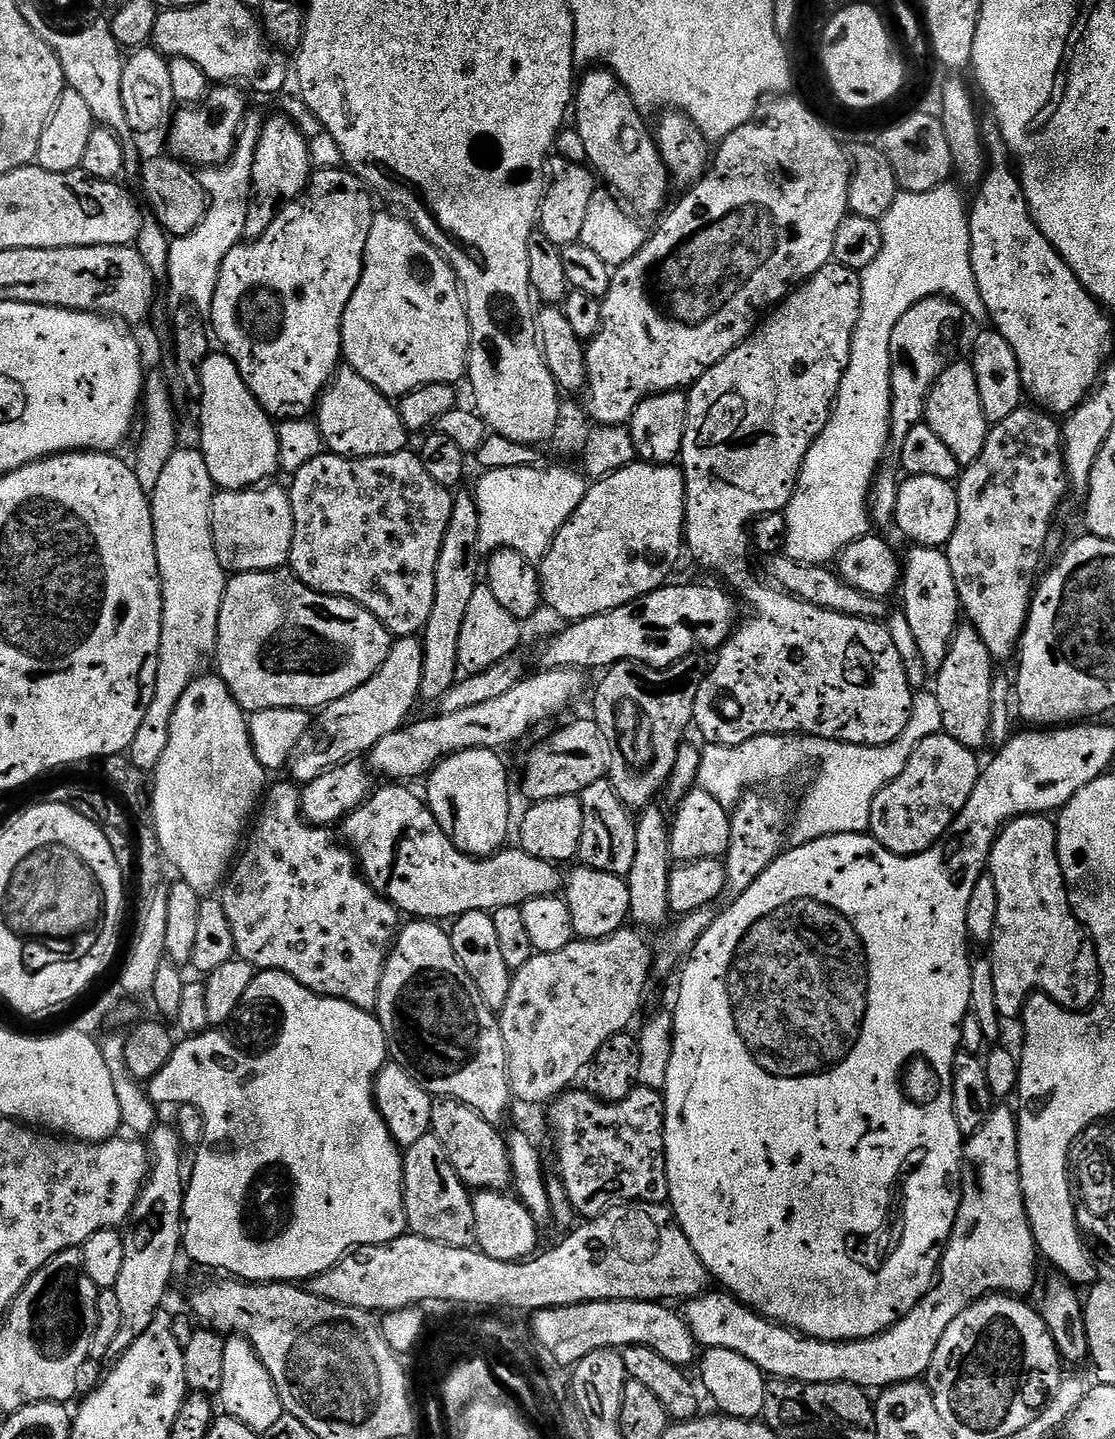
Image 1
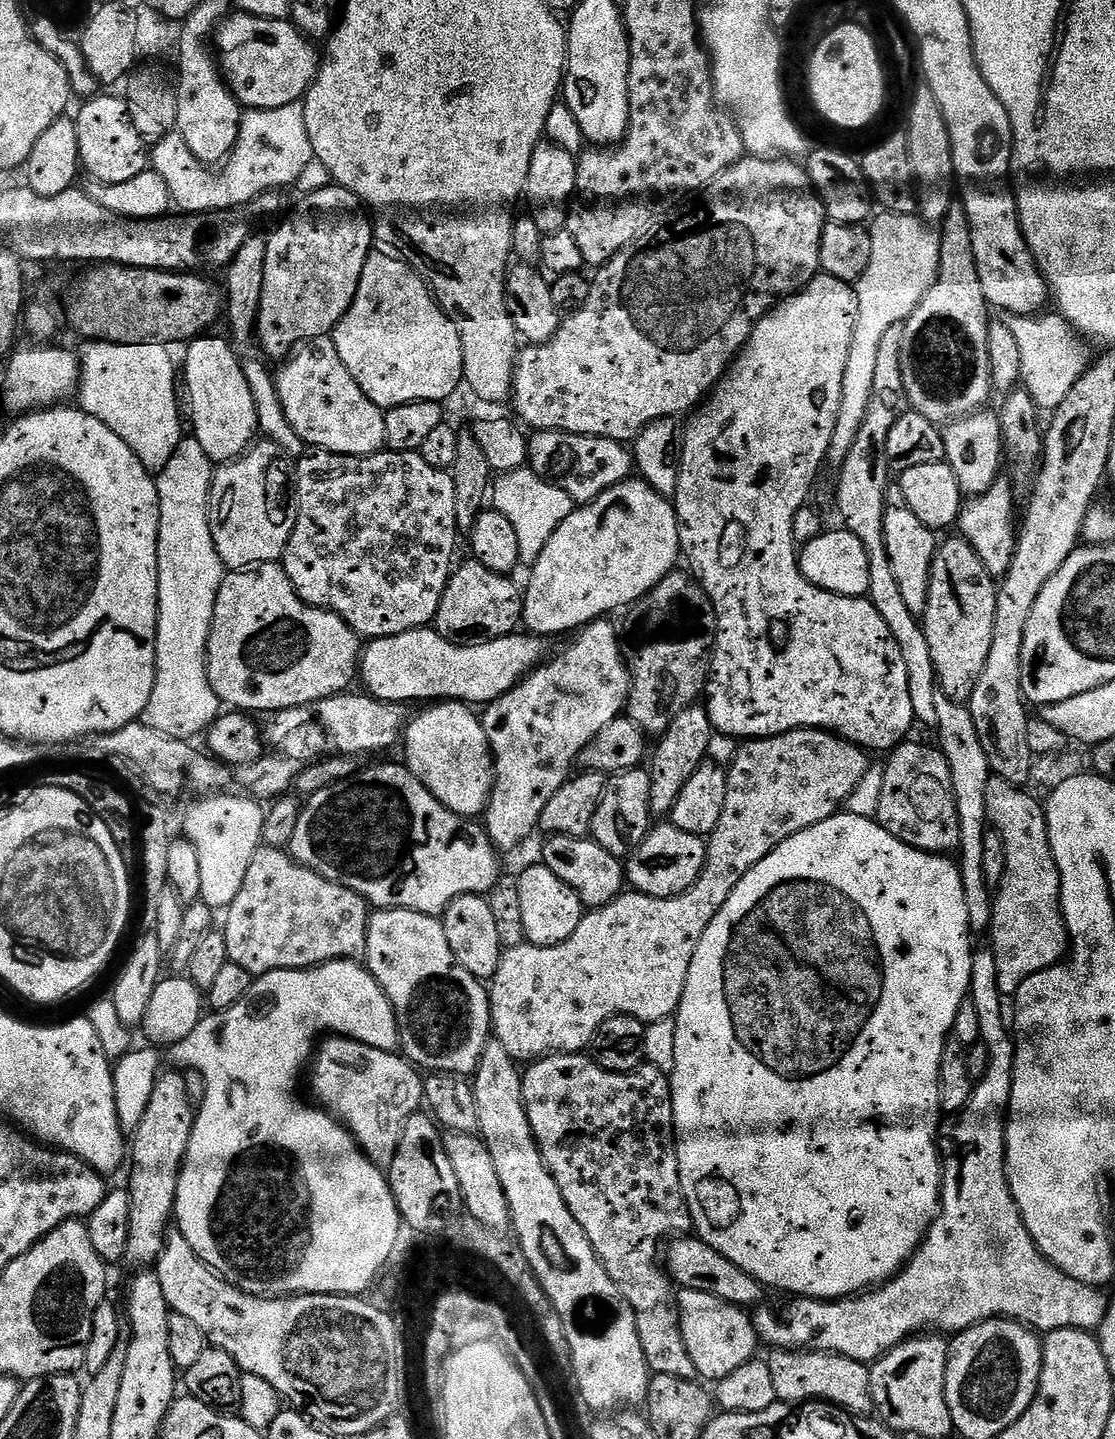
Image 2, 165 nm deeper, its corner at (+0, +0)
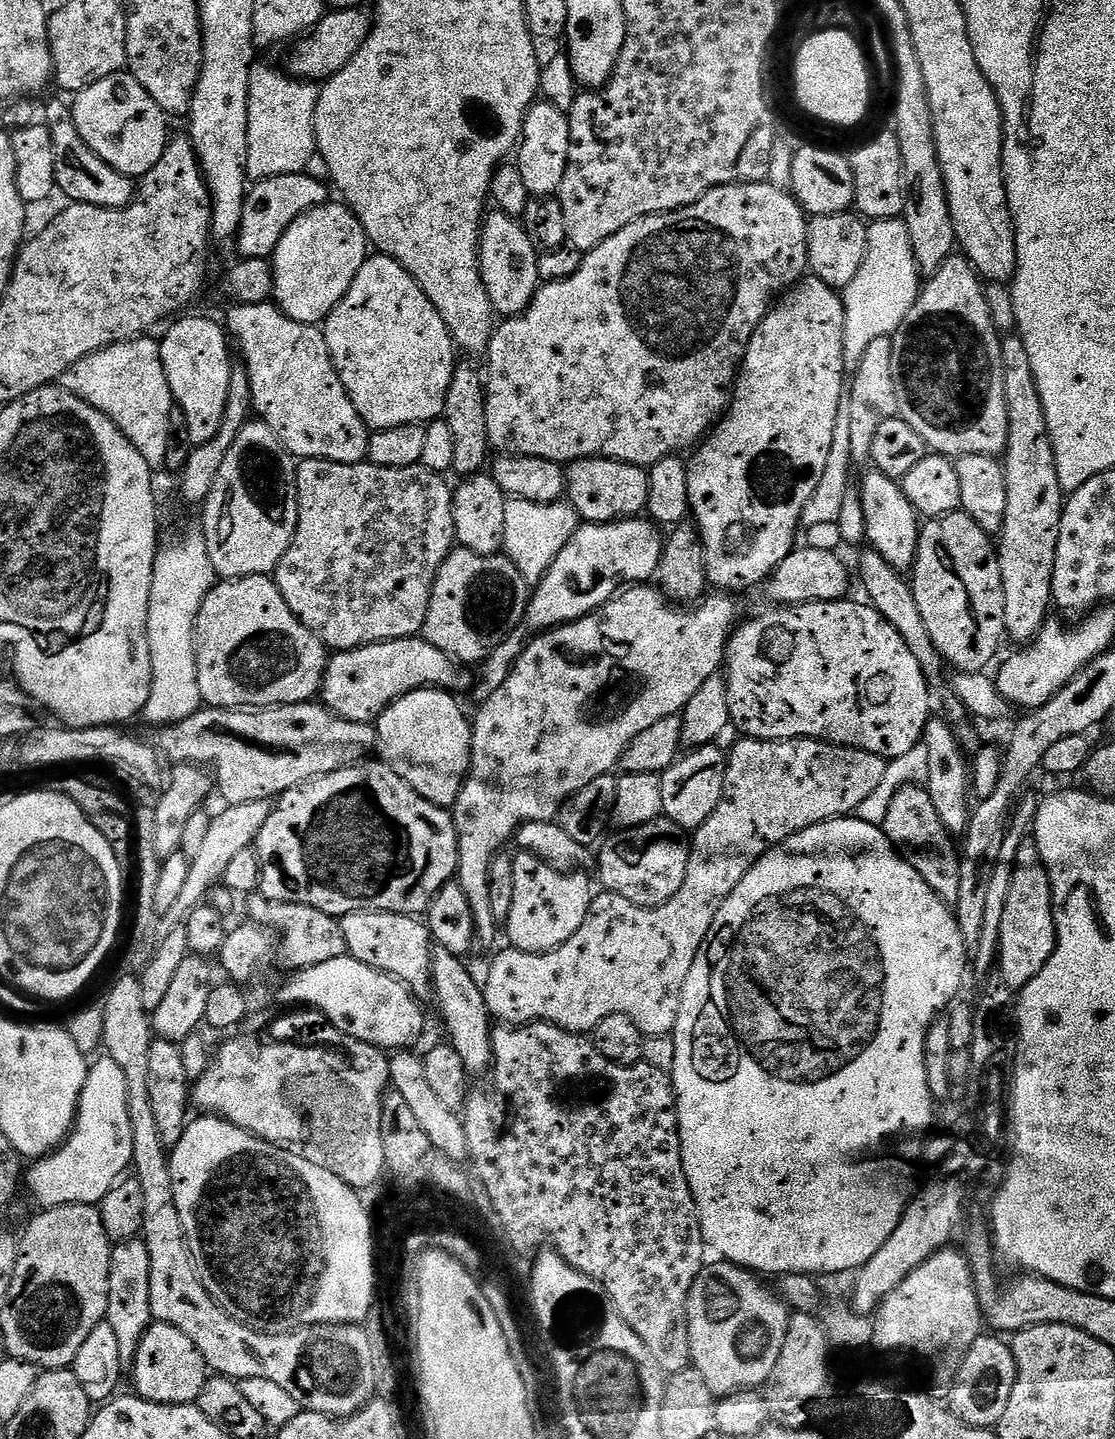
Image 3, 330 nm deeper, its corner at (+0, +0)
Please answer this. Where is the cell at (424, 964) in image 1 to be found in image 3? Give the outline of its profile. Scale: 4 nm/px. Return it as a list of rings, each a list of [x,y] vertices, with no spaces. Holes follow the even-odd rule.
[[[351,912],[340,920],[340,925],[346,934],[349,956],[407,984],[417,997],[429,995],[434,941],[423,919],[389,912]]]

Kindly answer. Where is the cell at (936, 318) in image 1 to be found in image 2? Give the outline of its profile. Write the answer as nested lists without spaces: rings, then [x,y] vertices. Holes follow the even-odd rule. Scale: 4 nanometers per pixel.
[[[895,324],[886,330],[882,342],[878,345],[878,358],[874,369],[874,388],[870,394],[870,406],[866,410],[864,425],[858,430],[854,438],[854,444],[850,446],[850,454],[846,454],[844,463],[839,465],[838,472],[840,477],[836,480],[836,512],[840,515],[843,527],[858,542],[862,542],[866,554],[870,560],[870,586],[868,587],[867,599],[882,614],[882,622],[890,626],[890,634],[894,634],[894,642],[898,642],[898,650],[902,650],[902,659],[906,662],[906,678],[910,682],[910,706],[914,706],[917,725],[925,724],[928,730],[935,729],[938,724],[937,705],[935,696],[938,693],[936,682],[936,671],[934,670],[934,658],[930,658],[930,642],[926,642],[923,623],[906,606],[901,592],[898,590],[898,582],[894,582],[894,570],[890,570],[890,560],[886,558],[886,546],[884,545],[884,531],[882,522],[884,521],[884,509],[888,506],[888,476],[890,469],[888,459],[884,451],[886,450],[886,438],[890,434],[890,426],[898,422],[900,415],[906,410],[908,399],[902,386],[902,362],[900,361],[900,329],[901,325]]]

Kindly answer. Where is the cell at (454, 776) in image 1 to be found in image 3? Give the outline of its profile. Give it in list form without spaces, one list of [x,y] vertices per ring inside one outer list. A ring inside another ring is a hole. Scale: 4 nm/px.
[[[419,688],[394,701],[374,724],[375,751],[380,752],[379,759],[422,798],[447,809],[456,803],[468,776],[468,767],[472,765],[472,726],[469,717],[464,717],[459,702],[452,696],[455,695],[443,688]]]

